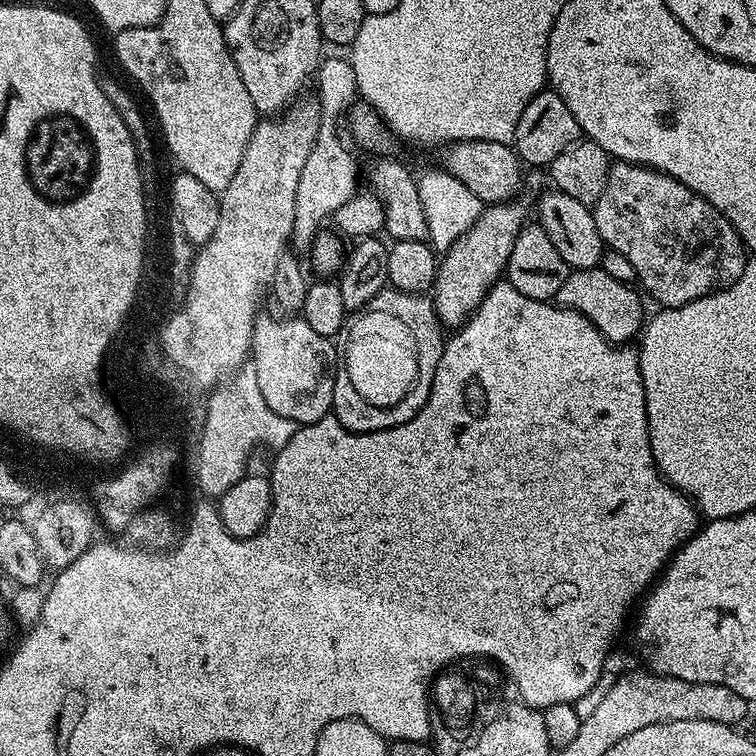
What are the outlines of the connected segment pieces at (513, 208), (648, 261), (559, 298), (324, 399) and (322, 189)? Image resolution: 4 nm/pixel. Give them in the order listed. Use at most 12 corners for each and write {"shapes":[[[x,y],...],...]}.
{"shapes":[[[489,204],[439,257],[430,299],[459,329],[505,275],[526,223]],[[617,161],[592,206],[608,248],[664,308],[748,261],[712,203]],[[598,266],[569,271],[554,300],[612,344],[646,323],[641,293]],[[304,319],[252,325],[250,367],[274,414],[332,412],[338,352]],[[351,59],[316,69],[320,129],[298,180],[289,240],[311,251],[323,220],[359,189],[360,164],[336,133],[357,95]]]}

